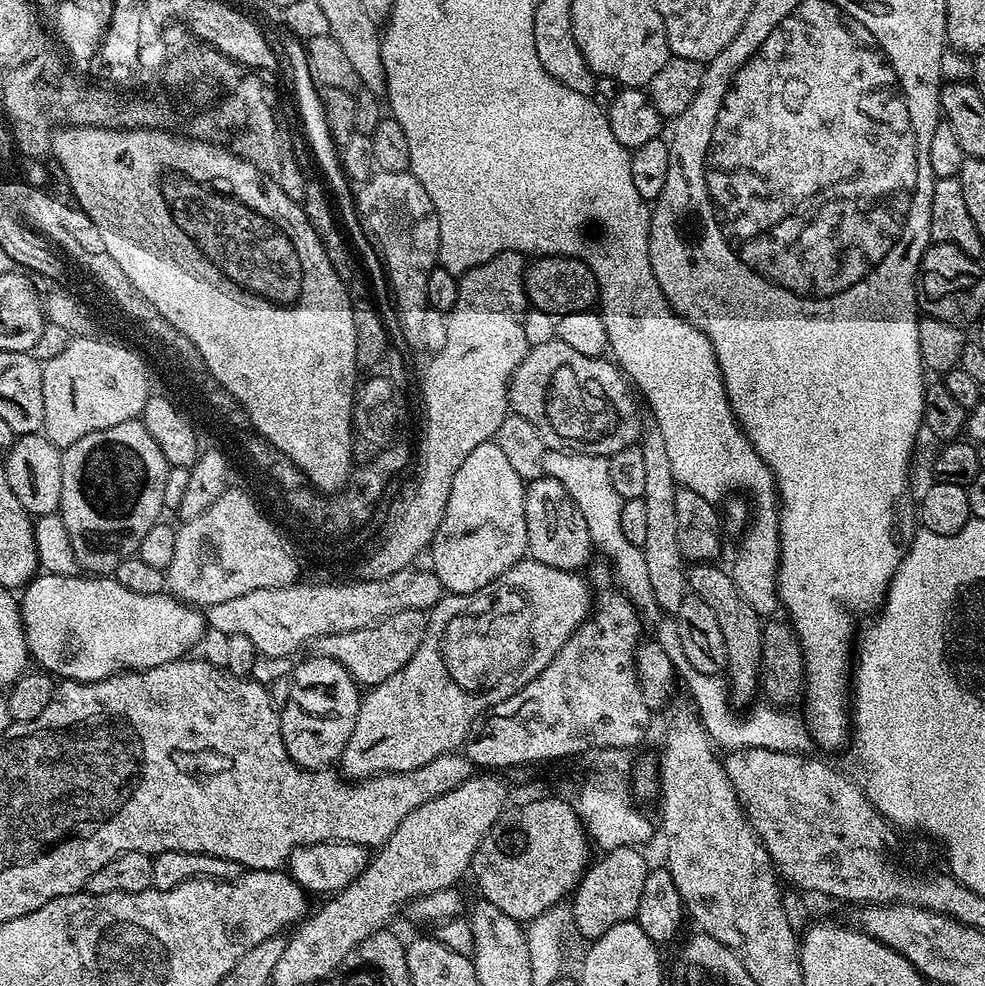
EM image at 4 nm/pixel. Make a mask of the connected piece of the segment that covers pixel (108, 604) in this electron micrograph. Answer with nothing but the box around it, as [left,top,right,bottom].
[18,574,206,682]

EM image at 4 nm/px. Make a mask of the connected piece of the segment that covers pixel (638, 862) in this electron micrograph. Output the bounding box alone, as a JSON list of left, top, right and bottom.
[570,846,649,941]

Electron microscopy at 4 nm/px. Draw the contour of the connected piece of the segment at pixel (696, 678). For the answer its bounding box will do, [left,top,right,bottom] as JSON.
[688,671,810,753]

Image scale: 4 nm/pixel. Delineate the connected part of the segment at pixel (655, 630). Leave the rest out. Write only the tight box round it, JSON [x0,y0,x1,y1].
[544,451,666,643]

